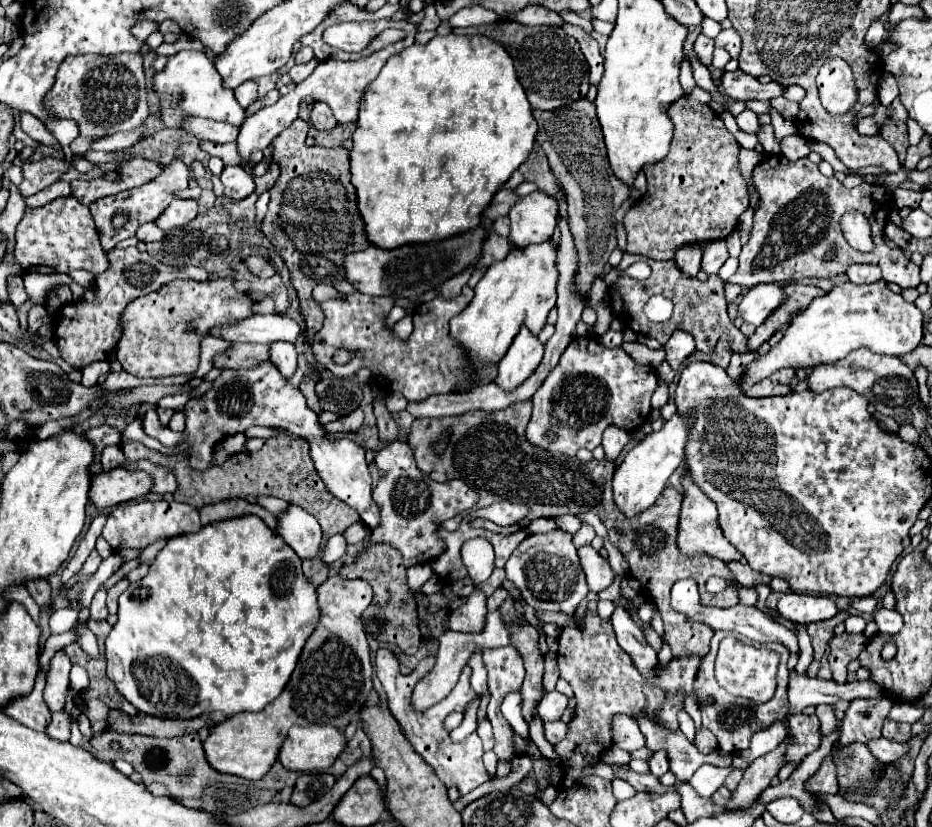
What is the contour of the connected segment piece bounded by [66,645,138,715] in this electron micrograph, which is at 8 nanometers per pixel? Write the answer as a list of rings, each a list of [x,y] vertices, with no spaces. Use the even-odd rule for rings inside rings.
[[[76,645],[66,647],[66,653],[72,659],[72,663],[80,663],[90,675],[90,685],[88,685],[88,689],[82,691],[82,695],[80,695],[82,699],[96,697],[96,699],[104,701],[110,709],[120,709],[120,711],[124,711],[128,715],[136,715],[138,713],[136,707],[132,707],[126,699],[122,699],[122,695],[118,693],[116,685],[112,681],[108,681],[106,655],[102,655],[98,661],[94,661],[94,659],[88,659],[84,655],[84,651],[80,651]]]

